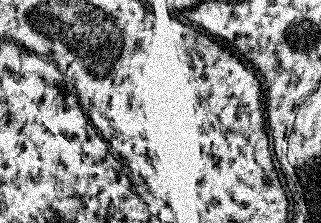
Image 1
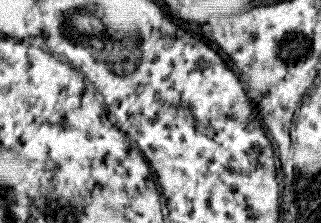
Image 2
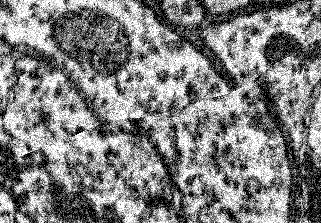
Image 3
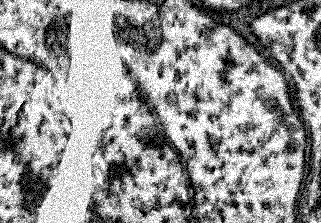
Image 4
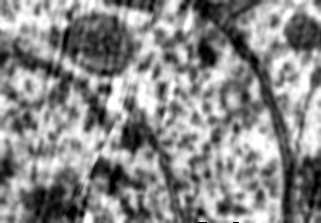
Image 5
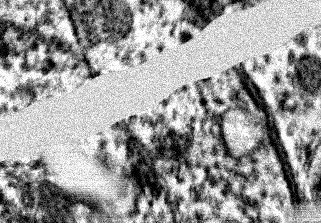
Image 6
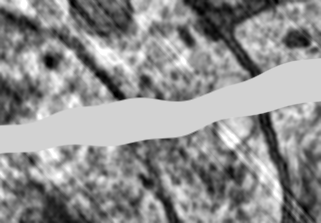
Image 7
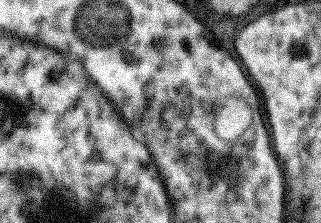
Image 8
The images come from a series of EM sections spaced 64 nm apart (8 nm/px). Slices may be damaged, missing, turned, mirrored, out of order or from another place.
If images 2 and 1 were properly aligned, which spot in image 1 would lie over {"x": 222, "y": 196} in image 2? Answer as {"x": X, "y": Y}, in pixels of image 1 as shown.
{"x": 224, "y": 185}

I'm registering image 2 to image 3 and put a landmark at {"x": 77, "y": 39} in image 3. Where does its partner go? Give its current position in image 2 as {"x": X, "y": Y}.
{"x": 89, "y": 34}

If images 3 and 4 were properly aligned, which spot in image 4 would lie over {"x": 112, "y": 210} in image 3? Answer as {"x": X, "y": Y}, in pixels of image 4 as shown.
{"x": 120, "y": 205}

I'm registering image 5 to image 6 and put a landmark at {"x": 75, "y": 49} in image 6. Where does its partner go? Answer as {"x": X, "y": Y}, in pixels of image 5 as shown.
{"x": 75, "y": 75}

